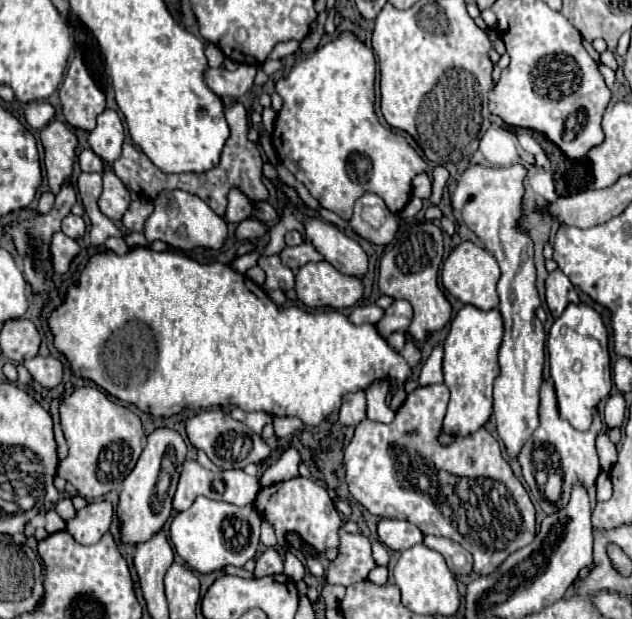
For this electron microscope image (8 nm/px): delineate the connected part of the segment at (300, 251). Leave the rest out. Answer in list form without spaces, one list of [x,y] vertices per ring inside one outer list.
[[[302,242],[300,246],[286,246],[278,256],[280,256],[282,264],[292,268],[294,272],[308,262],[320,262],[322,260],[320,252],[316,252],[316,248],[312,248],[312,244],[308,244],[308,242]]]

